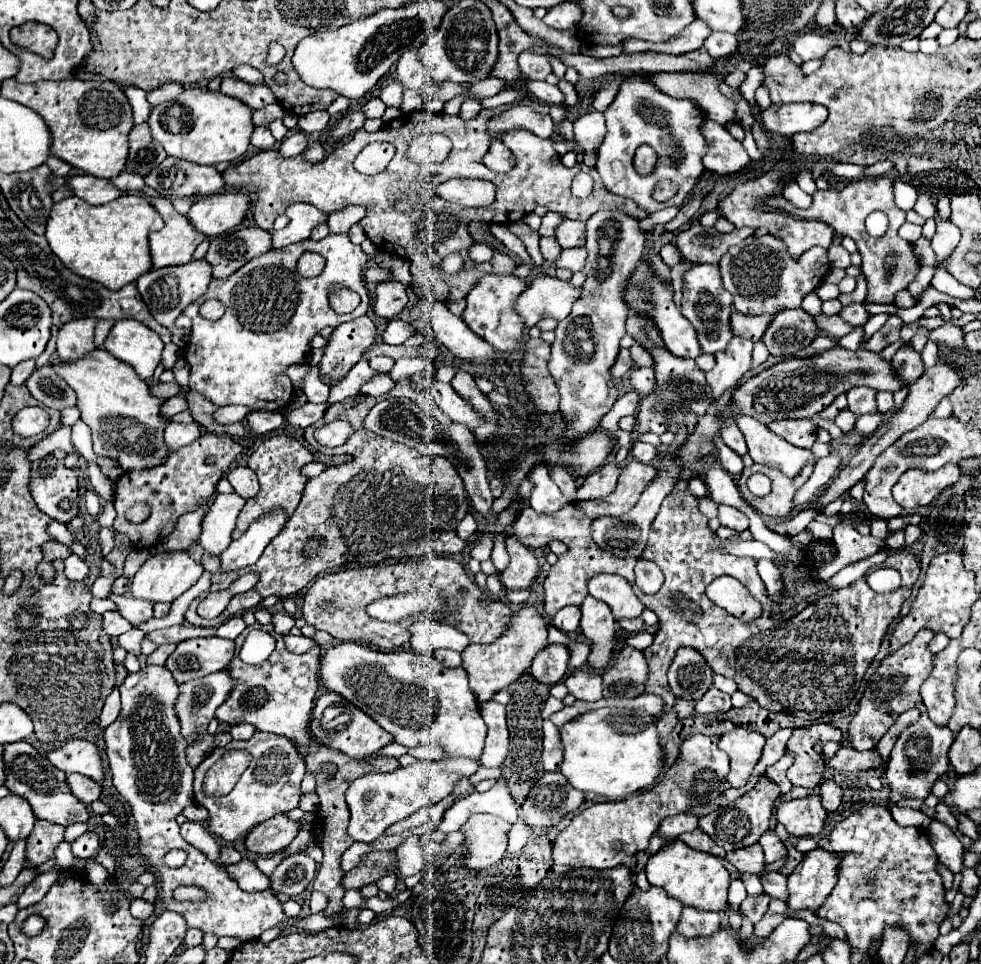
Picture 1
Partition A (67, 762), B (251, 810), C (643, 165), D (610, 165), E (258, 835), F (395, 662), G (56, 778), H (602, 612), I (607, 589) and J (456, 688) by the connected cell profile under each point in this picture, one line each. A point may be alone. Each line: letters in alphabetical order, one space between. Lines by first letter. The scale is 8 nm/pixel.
A
B
C
D
E
F J
G
H
I

